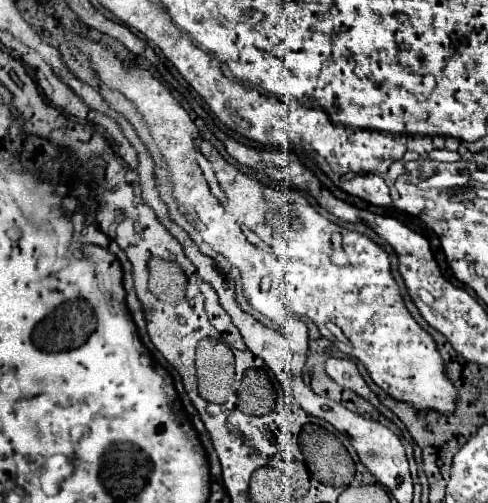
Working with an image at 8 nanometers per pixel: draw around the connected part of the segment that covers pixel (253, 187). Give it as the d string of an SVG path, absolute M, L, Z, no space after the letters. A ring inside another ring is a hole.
M68 35L68 41L88 59L92 61L92 69L100 77L104 85L110 89L122 93L126 99L134 103L146 125L150 127L152 139L156 141L166 169L170 173L172 183L172 197L178 203L178 209L184 213L184 217L196 225L200 231L204 243L208 243L214 251L222 253L234 267L242 273L242 285L244 295L248 303L256 309L256 315L252 315L257 321L268 328L279 331L286 336L284 331L291 331L293 319L304 322L308 327L318 327L320 335L330 341L330 355L350 359L356 365L361 363L368 369L372 381L384 389L390 397L408 403L418 413L436 411L440 415L452 415L456 411L456 397L458 389L452 385L452 381L446 375L444 359L438 353L438 347L434 339L414 321L410 311L404 305L404 299L400 295L400 289L390 273L390 259L388 253L370 241L366 235L348 231L344 227L338 227L330 219L322 217L318 211L314 211L304 197L296 197L290 193L300 191L276 191L260 181L256 181L249 175L230 165L216 147L206 141L190 115L179 102L172 97L172 93L150 75L150 71L140 69L138 65L120 61L108 47L102 43L84 39L80 35ZM206 171L214 175L212 183L218 183L218 189L210 191L210 181L206 177ZM338 231L344 237L344 253L348 259L348 265L338 265L332 261L332 233Z

